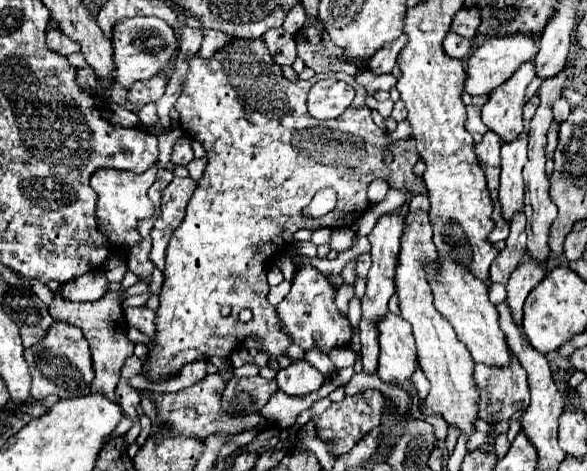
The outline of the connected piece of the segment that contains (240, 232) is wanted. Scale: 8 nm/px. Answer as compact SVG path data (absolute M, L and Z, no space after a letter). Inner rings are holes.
M235 38L229 46L221 48L211 60L203 60L199 56L191 56L189 58L189 64L191 64L191 72L189 72L189 78L185 82L185 88L181 92L181 98L175 102L175 108L179 112L179 118L181 118L181 128L183 132L193 138L193 140L199 140L203 144L203 148L207 150L207 168L205 168L205 174L203 178L197 182L197 188L187 204L187 216L185 220L181 222L181 226L173 232L171 240L169 240L169 246L167 246L167 264L165 264L165 284L161 288L161 294L159 294L159 310L155 312L157 314L157 336L155 336L155 348L149 350L149 356L143 364L143 372L149 374L151 380L163 380L167 378L169 374L175 374L179 372L187 362L193 362L193 360L199 360L199 358L211 358L211 356L231 356L237 348L243 346L243 342L249 338L249 336L255 336L257 342L259 342L259 348L263 352L267 352L271 358L279 358L279 356L287 356L287 348L291 346L291 340L289 336L285 336L281 332L281 320L277 320L277 308L269 304L267 300L267 294L269 294L269 284L267 284L267 276L265 276L265 266L271 262L271 260L277 260L281 256L281 250L283 252L289 252L291 244L293 244L293 234L301 228L309 228L309 230L319 230L319 228L351 228L357 218L361 218L367 210L369 210L369 200L367 200L367 186L375 180L375 178L385 178L395 190L403 192L407 198L413 198L417 194L427 194L427 188L423 184L423 180L413 172L415 164L419 162L419 156L417 156L417 148L415 148L415 140L409 138L405 142L403 140L391 140L389 138L389 132L387 130L381 130L373 120L371 120L371 110L367 106L361 104L361 96L357 96L357 100L353 100L347 110L339 116L339 118L333 118L333 120L317 120L313 118L309 112L307 112L307 106L305 106L305 96L309 94L311 86L321 78L321 74L313 76L311 80L297 80L297 82L291 82L287 80L283 74L281 74L281 66L273 62L265 42L261 38L255 38L255 40L243 40L243 38ZM321 188L333 188L337 192L337 206L335 210L331 210L329 214L317 218L317 220L309 220L309 218L303 218L301 216L301 210L311 202L313 194L319 192ZM223 306L229 306L231 308L231 314L229 316L221 316L221 308ZM243 308L249 308L253 312L253 320L247 322L247 324L241 324L239 322L239 312Z

